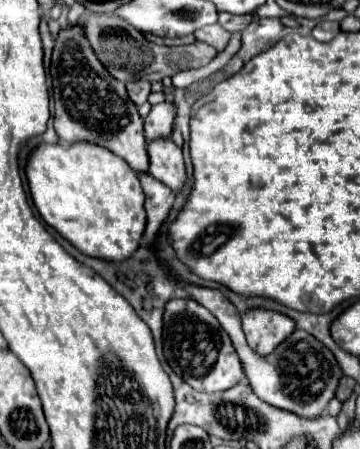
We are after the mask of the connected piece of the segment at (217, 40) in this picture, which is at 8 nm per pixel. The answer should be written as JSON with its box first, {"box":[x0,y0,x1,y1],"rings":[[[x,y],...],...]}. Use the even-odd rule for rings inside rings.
{"box":[194,24,230,52],"rings":[[[212,24],[212,26],[206,26],[206,28],[198,28],[194,36],[196,36],[196,40],[214,46],[218,52],[222,52],[226,48],[226,42],[230,40],[230,34],[224,32],[218,24]]]}

